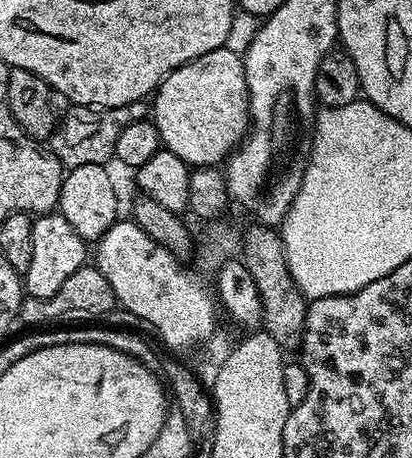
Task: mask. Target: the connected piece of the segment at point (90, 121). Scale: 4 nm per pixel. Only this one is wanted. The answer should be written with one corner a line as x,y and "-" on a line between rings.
145,100
133,101
128,105
110,109
96,109
93,106
71,106
65,112
64,123
57,126
48,138
48,148
62,162
65,168
76,166
106,165
114,156
120,132
129,123
145,120
150,113

